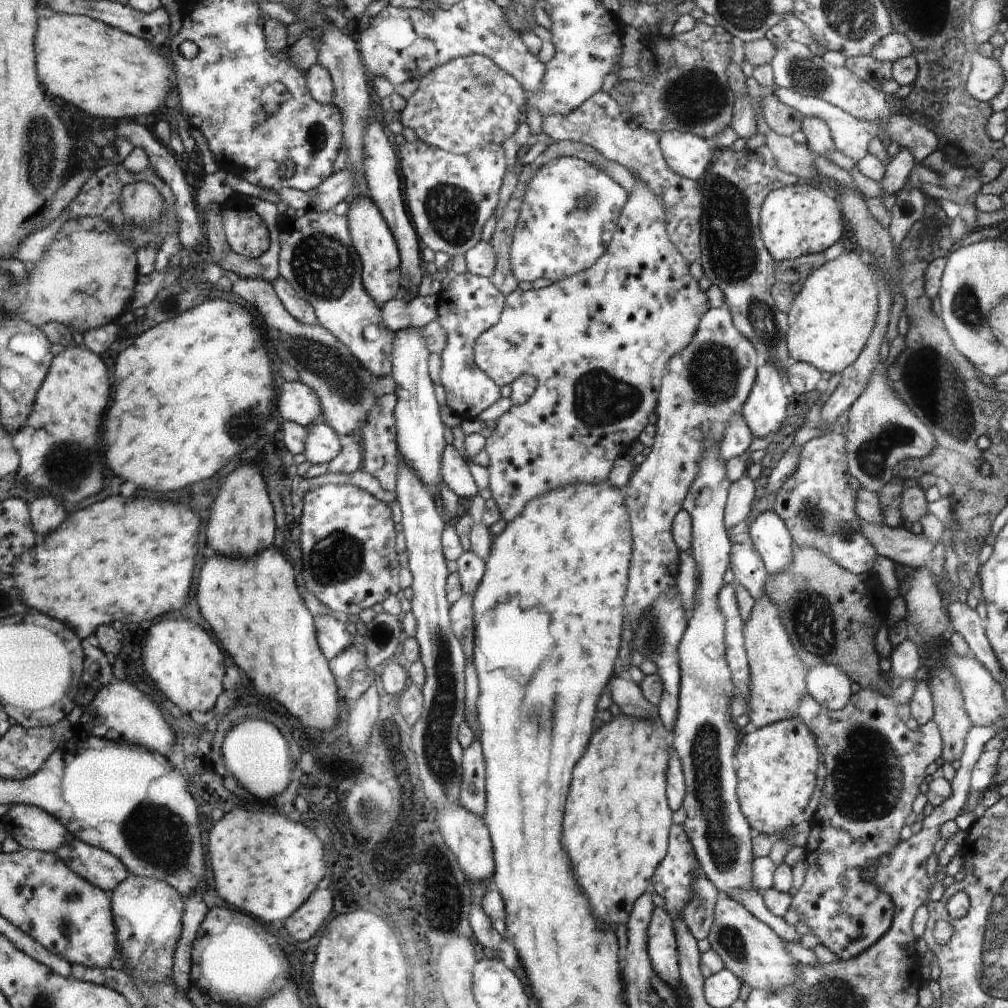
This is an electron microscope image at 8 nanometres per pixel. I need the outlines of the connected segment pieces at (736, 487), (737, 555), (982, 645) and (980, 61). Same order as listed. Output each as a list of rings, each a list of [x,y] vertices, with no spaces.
[[[744,474],[737,481],[734,481],[729,492],[729,502],[725,506],[726,530],[742,526],[744,518],[750,514],[750,508],[752,508],[752,502],[755,498],[756,483],[751,478]]]
[[[735,531],[734,536],[732,536],[730,568],[734,573],[734,582],[742,585],[750,593],[752,599],[757,601],[763,596],[768,572],[748,531]]]
[[[954,598],[954,604],[946,608],[951,620],[951,631],[957,632],[967,642],[971,654],[990,671],[998,681],[1005,681],[995,652],[985,633],[985,622],[974,609],[961,604]]]
[[[975,53],[972,69],[967,76],[966,88],[972,98],[990,102],[1006,82],[1005,74],[998,60]]]

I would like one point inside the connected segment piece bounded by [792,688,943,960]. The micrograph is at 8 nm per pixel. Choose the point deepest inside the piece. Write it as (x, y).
(875, 763)

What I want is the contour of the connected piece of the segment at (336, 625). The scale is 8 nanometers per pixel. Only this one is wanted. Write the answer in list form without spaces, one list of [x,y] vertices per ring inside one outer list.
[[[319,614],[315,616],[317,623],[317,641],[326,658],[336,658],[344,649],[354,643],[351,634],[346,631],[345,625],[333,615]]]

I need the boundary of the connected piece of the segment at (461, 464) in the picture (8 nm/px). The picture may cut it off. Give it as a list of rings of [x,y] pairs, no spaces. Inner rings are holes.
[[[446,444],[446,450],[443,453],[441,468],[442,476],[446,486],[458,498],[474,498],[479,494],[479,488],[470,474],[469,466],[460,455],[460,452],[452,445]]]

